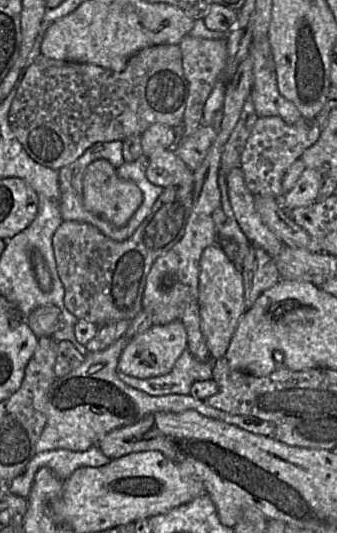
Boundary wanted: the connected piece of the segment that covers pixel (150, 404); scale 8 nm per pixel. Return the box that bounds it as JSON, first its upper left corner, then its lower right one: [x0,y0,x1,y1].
[37,333,274,452]

